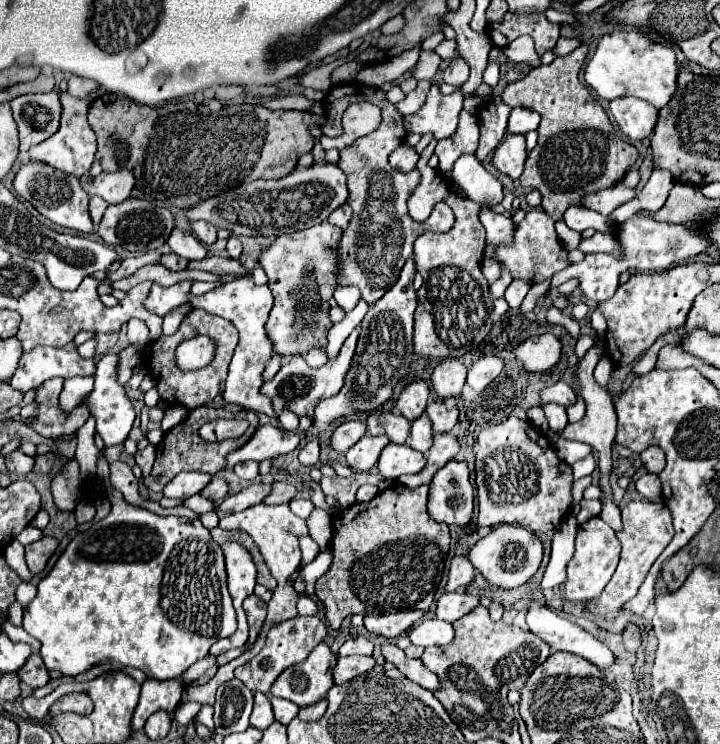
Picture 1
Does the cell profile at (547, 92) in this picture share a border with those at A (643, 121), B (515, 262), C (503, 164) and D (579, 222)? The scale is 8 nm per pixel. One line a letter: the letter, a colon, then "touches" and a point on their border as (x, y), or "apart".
A: touches (625, 138)
B: touches (548, 214)
C: touches (524, 167)
D: touches (569, 207)

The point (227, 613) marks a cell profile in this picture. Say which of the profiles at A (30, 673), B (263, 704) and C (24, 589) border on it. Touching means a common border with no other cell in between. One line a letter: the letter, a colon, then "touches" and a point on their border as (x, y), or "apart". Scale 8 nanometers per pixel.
A: touches (43, 662)
B: apart
C: touches (33, 599)

